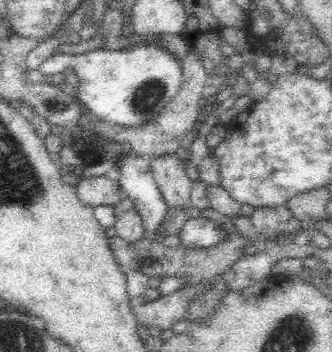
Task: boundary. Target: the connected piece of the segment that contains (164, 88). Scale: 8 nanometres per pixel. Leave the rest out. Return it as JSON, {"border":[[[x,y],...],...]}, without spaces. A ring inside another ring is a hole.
{"border":[[[143,42],[117,50],[103,48],[76,54],[73,56],[71,69],[77,75],[79,83],[75,94],[78,101],[99,121],[114,123],[119,127],[139,127],[153,121],[175,98],[182,83],[182,65],[177,57],[174,57],[173,53],[169,53],[167,49],[154,44],[144,45]]]}

